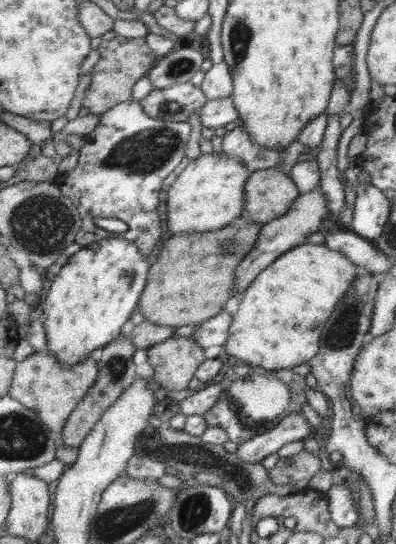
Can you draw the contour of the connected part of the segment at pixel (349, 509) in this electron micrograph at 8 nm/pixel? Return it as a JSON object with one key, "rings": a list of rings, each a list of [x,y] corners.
{"rings":[[[347,484],[333,485],[327,495],[329,498],[328,510],[334,524],[339,527],[349,527],[360,522],[359,510]]]}

